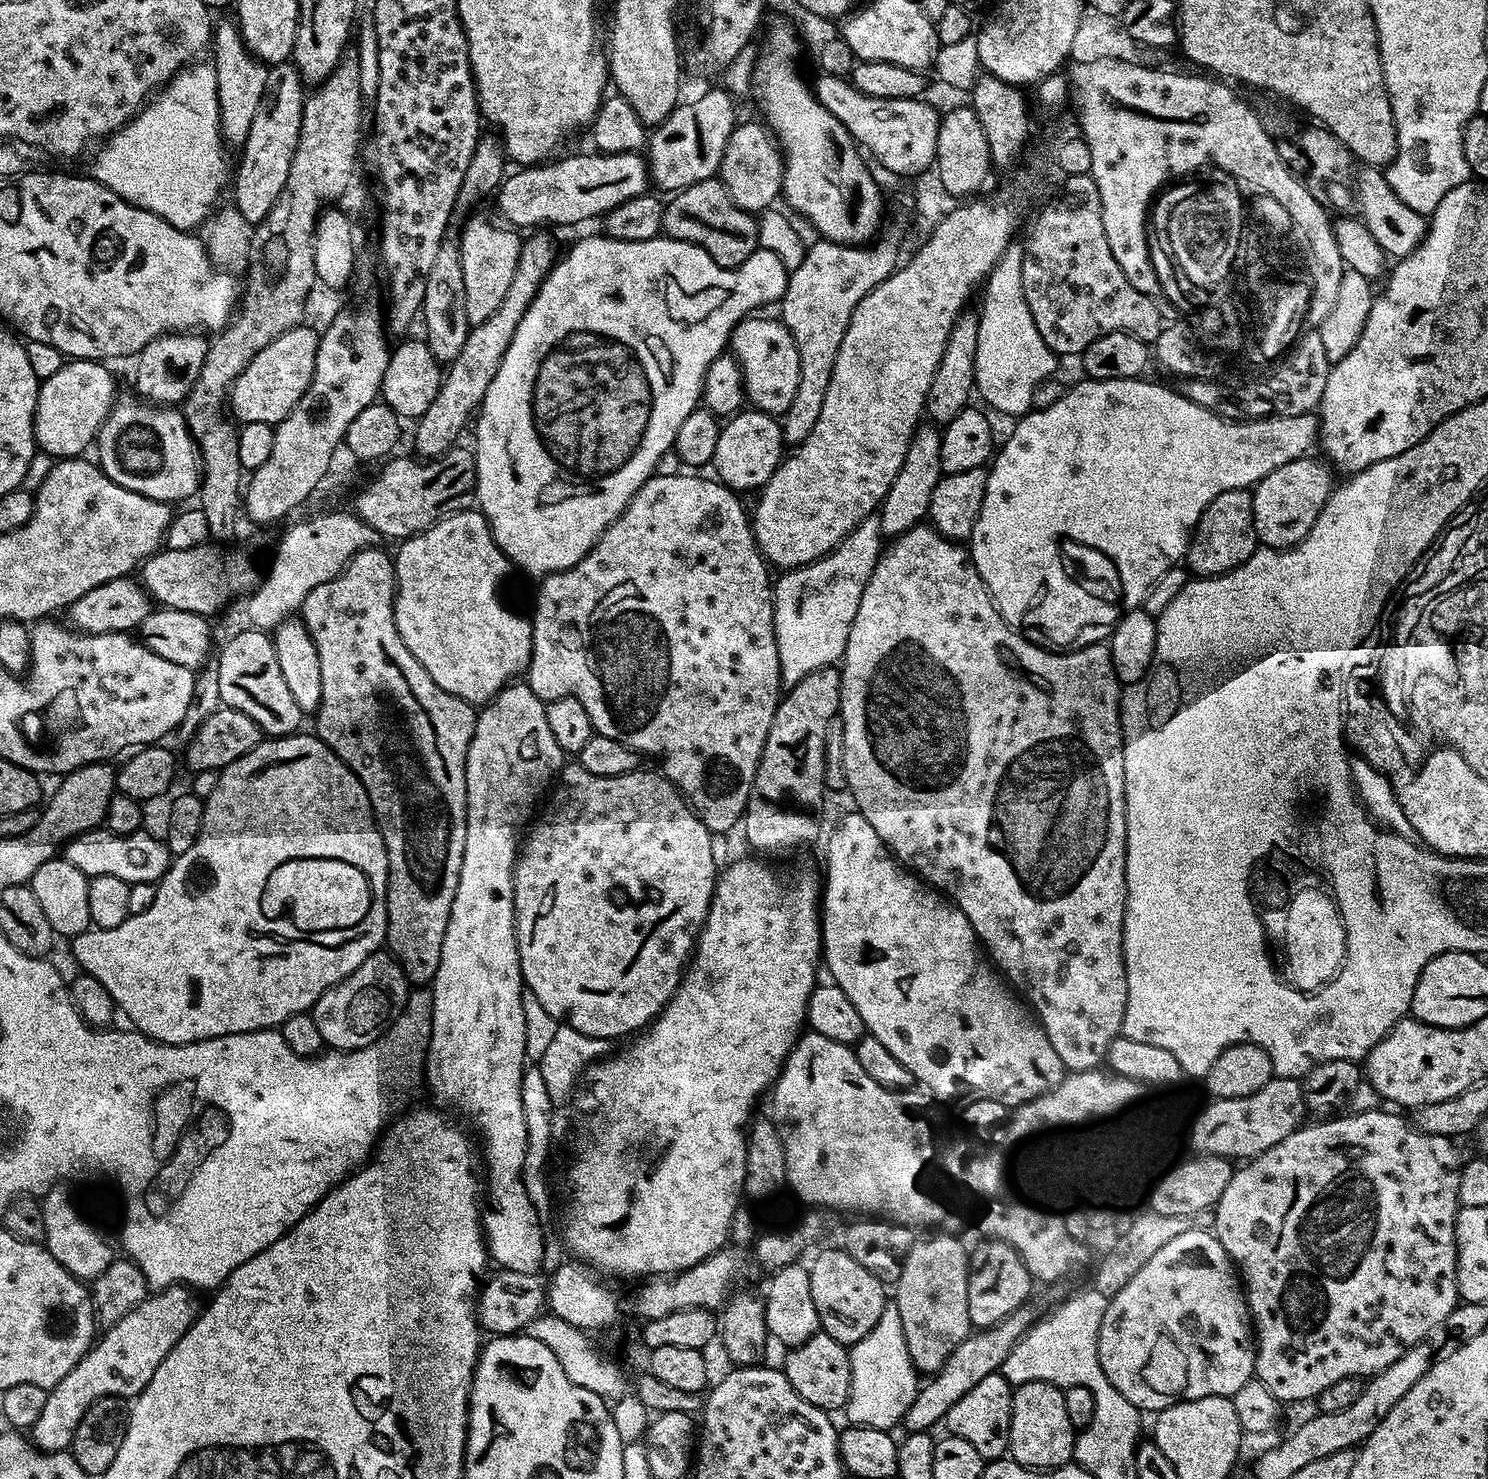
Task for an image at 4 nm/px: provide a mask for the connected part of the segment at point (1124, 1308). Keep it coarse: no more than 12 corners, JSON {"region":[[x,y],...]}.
{"region":[[1211,1231],[1109,1299],[1106,1378],[1141,1413],[1256,1371],[1238,1269]]}

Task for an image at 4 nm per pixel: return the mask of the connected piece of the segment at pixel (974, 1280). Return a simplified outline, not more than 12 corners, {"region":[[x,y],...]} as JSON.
{"region":[[1009,1244],[971,1249],[969,1322],[993,1328],[1034,1281]]}

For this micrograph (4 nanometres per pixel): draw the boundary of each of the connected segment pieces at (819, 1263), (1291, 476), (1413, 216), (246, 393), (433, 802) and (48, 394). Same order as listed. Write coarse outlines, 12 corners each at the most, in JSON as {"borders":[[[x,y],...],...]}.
{"borders":[[[843,1247],[807,1265],[820,1327],[857,1344],[882,1318],[885,1281]],[[1323,459],[1278,466],[1251,489],[1265,548],[1306,539],[1334,491]],[[1379,167],[1355,173],[1354,204],[1385,257],[1408,256],[1428,220]],[[297,326],[258,350],[227,407],[280,423],[306,394],[320,345]],[[363,548],[300,604],[315,735],[388,855],[387,951],[431,985],[477,709],[394,622]],[[99,360],[43,380],[32,422],[43,455],[89,451],[117,399]]]}

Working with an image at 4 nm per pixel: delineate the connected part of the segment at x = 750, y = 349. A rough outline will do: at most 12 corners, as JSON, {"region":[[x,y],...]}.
{"region":[[752,314],[730,352],[751,407],[780,418],[798,390],[798,346]]}

